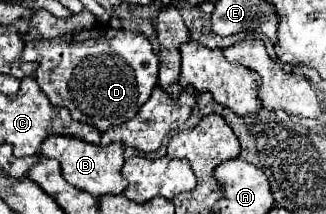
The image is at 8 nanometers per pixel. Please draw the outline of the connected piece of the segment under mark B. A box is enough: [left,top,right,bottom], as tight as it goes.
[41,134,127,198]

